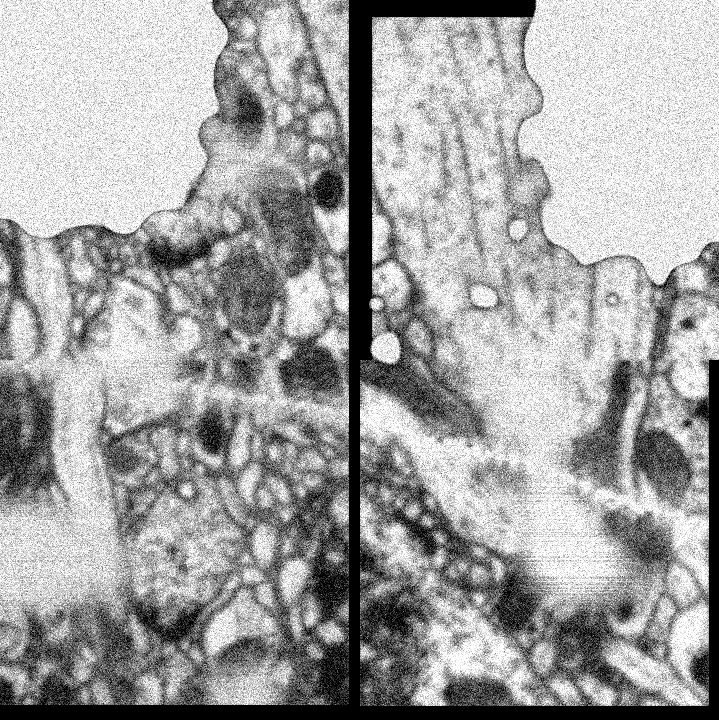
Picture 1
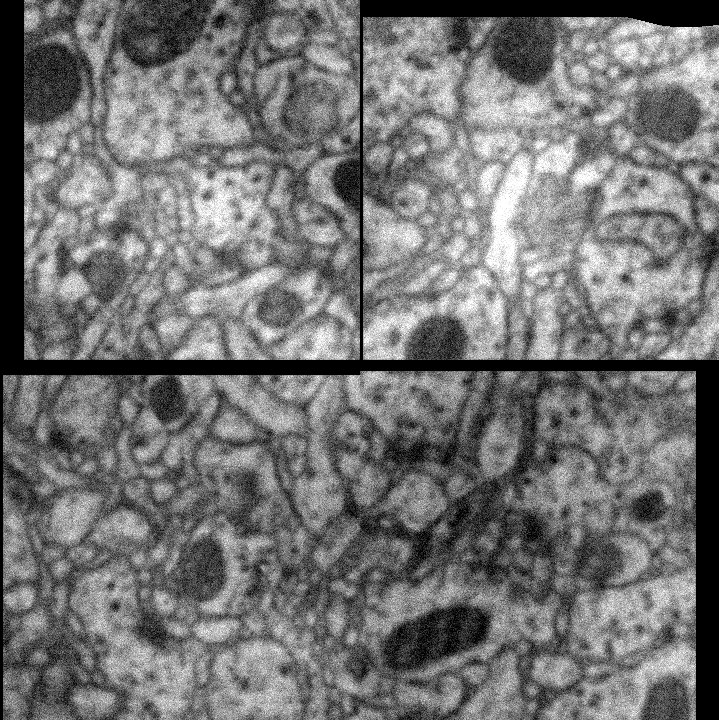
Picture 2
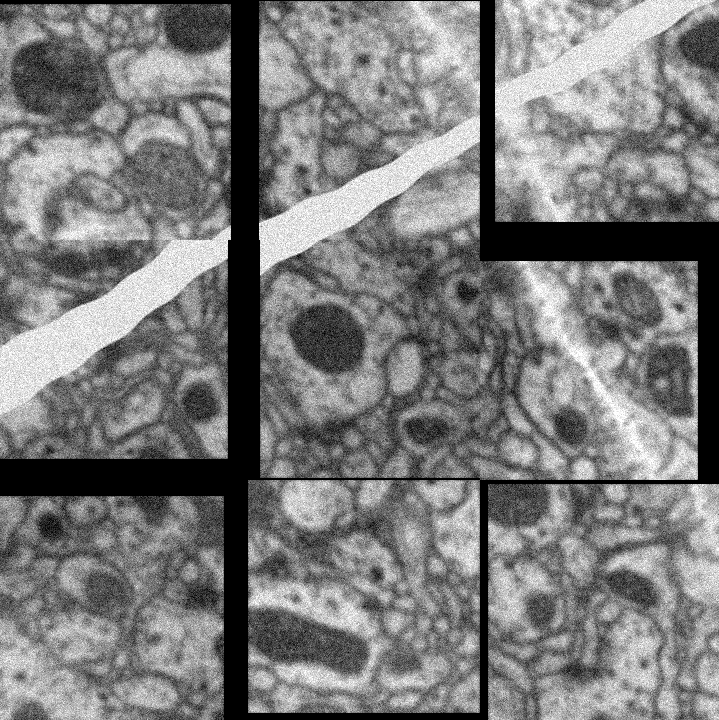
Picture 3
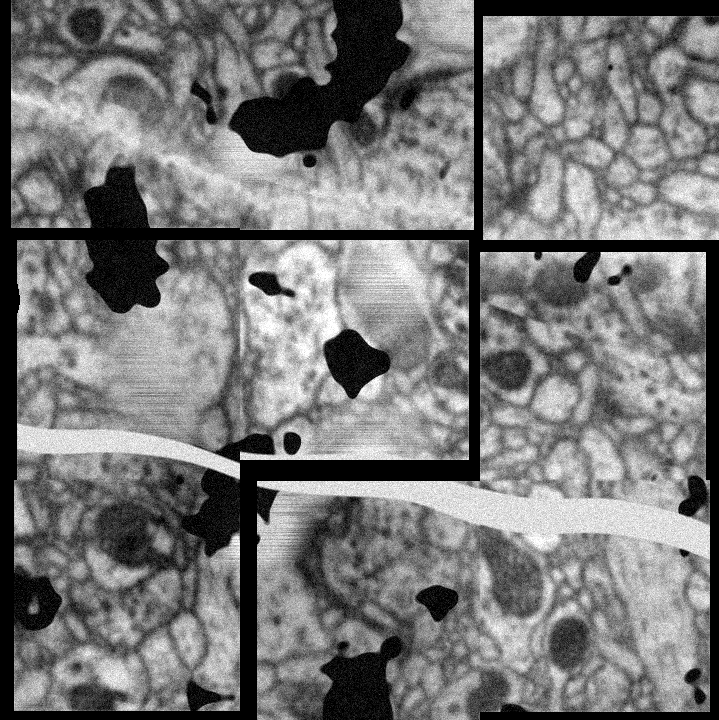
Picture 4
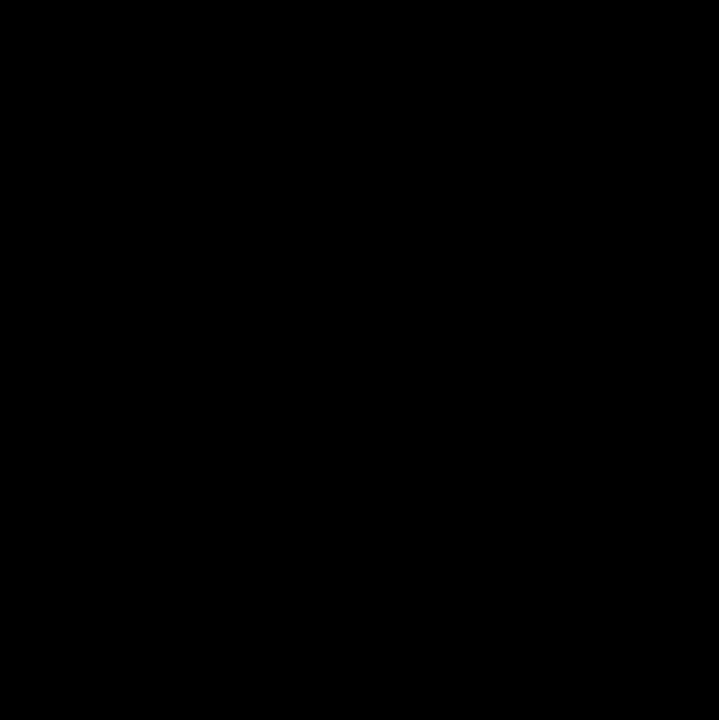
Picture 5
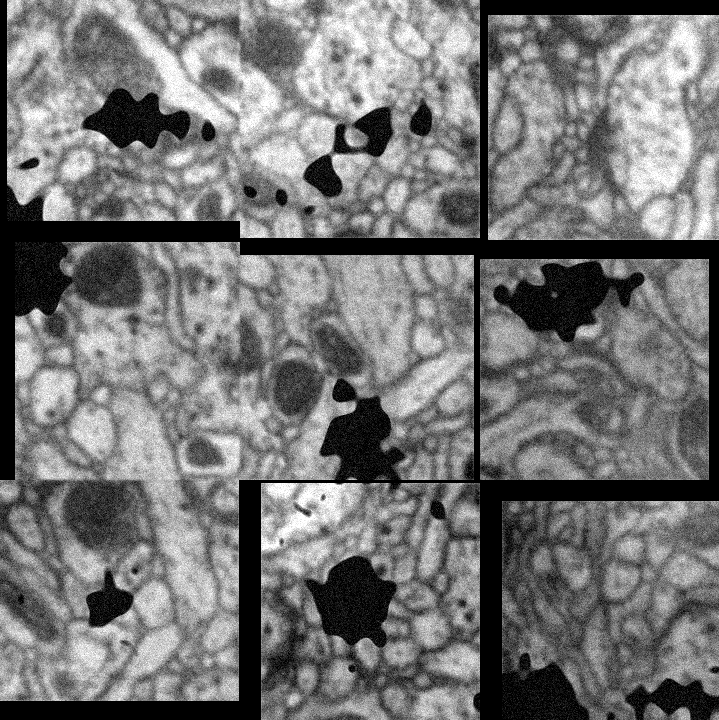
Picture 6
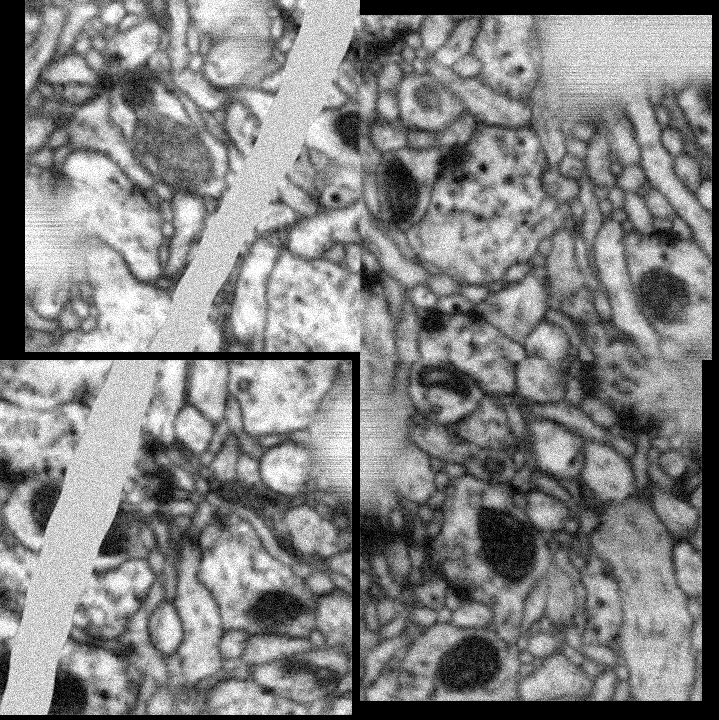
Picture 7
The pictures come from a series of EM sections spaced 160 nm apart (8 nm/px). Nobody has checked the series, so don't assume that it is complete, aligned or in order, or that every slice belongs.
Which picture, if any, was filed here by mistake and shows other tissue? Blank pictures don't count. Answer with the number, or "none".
1

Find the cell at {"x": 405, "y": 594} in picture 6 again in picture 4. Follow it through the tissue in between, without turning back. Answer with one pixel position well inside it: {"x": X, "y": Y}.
{"x": 618, "y": 69}

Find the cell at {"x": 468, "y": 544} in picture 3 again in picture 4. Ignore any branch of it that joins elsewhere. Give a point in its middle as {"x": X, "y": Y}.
{"x": 487, "y": 444}

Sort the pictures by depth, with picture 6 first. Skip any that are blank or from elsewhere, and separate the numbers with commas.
6, 4, 7, 2, 3

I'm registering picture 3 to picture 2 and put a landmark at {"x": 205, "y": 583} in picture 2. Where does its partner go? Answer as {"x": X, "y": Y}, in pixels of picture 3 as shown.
{"x": 535, "y": 619}

